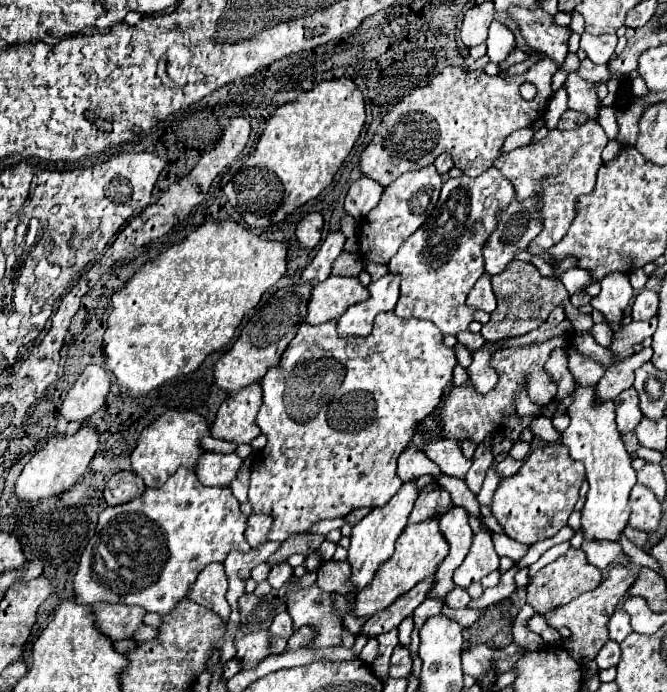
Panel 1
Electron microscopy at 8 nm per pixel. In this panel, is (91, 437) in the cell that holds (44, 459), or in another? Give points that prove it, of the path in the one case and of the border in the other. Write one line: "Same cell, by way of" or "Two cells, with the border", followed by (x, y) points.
Same cell, by way of (68, 445)

